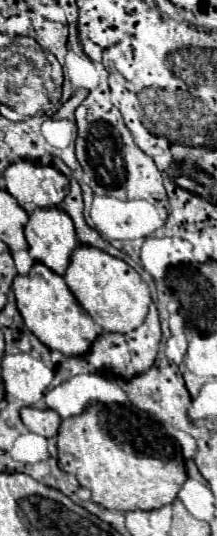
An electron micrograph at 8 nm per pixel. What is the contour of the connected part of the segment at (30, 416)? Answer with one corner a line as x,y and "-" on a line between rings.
24,408
22,410
22,422
28,426
32,434
54,438
60,428
60,418
54,410
36,410
36,408

